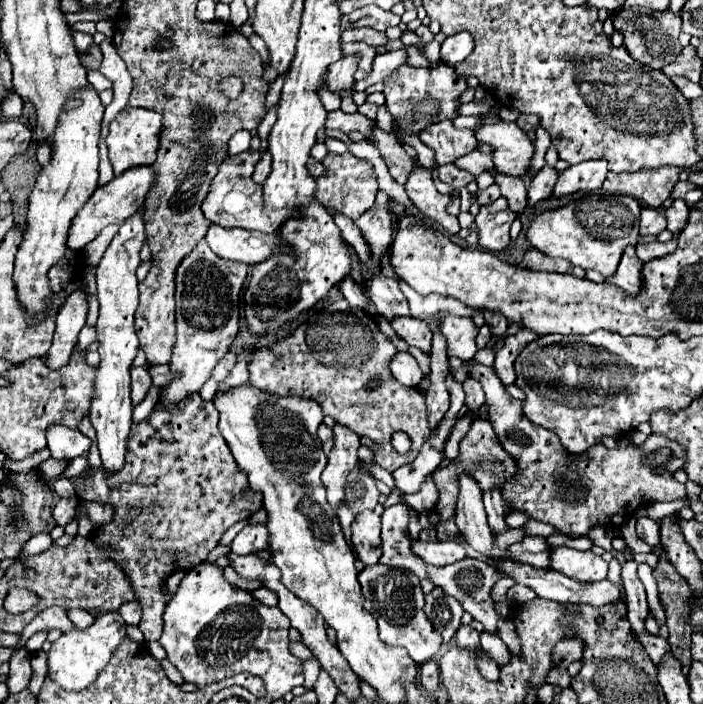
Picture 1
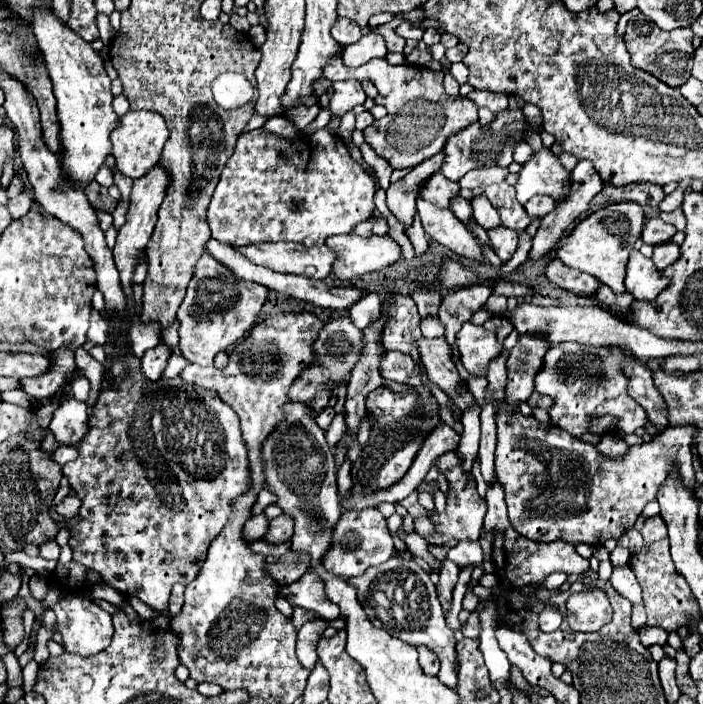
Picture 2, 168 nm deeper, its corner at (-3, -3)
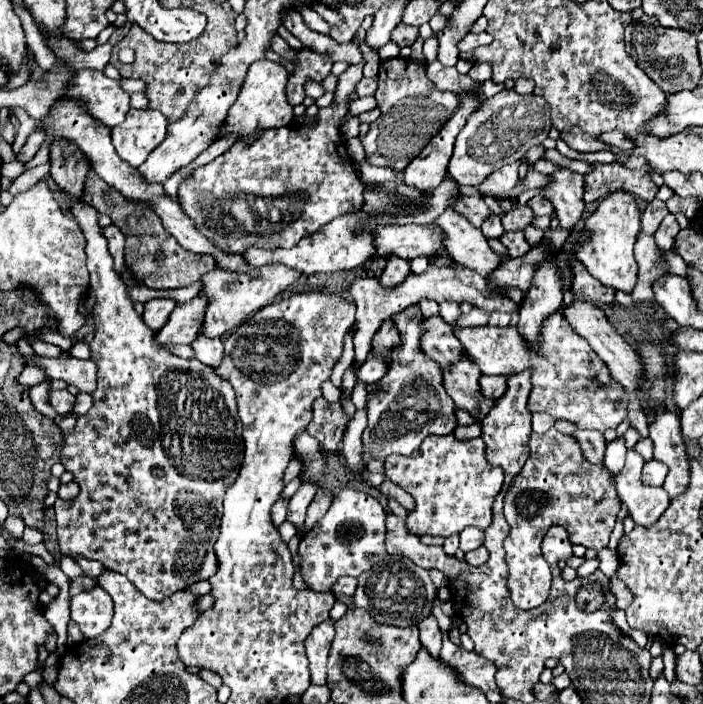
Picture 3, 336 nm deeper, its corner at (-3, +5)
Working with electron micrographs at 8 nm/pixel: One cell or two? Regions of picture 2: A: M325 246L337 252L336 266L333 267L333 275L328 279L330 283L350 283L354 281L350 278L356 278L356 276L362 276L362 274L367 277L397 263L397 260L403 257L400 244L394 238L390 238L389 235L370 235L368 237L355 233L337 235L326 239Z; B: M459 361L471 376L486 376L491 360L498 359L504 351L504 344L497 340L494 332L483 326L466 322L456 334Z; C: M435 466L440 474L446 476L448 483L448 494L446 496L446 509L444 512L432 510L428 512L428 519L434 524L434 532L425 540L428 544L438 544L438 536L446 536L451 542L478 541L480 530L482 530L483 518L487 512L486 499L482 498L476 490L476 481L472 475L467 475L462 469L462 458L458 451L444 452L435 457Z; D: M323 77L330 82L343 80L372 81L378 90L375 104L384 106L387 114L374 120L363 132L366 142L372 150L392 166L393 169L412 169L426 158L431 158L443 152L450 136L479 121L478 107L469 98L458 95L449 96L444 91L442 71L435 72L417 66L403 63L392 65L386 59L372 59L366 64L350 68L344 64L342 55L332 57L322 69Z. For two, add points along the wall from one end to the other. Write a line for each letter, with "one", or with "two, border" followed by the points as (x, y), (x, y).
A: one
B: one
C: one
D: one

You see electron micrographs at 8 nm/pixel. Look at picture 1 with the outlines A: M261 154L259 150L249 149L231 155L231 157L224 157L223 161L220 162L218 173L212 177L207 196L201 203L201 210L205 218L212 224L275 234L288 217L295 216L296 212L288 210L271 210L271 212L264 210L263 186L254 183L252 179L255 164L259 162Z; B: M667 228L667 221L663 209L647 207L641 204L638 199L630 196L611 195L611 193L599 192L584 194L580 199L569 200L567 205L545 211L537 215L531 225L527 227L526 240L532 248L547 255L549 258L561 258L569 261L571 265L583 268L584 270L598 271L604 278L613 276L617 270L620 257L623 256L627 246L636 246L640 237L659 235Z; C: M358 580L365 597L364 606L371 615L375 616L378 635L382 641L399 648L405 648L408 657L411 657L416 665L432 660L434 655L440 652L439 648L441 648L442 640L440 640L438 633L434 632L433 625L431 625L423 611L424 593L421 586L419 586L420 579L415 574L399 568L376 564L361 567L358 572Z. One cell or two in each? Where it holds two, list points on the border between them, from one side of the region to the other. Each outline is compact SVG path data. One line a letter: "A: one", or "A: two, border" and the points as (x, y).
A: one
B: two, border (643, 205), (639, 211), (638, 220), (640, 236)
C: one

